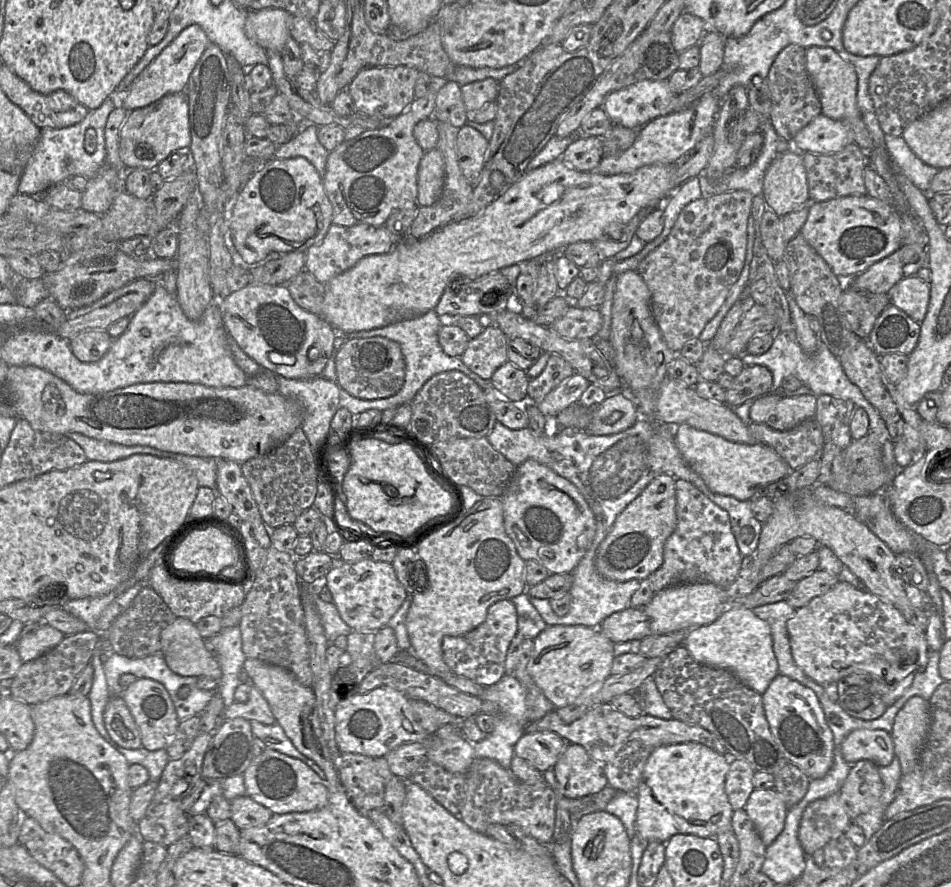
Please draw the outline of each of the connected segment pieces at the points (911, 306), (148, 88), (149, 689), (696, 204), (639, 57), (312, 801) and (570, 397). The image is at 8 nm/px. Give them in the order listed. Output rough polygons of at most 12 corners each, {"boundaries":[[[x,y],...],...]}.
{"boundaries":[[[911,275],[890,302],[914,321],[926,315],[930,284]],[[183,29],[135,78],[119,104],[129,112],[184,91],[209,42]],[[137,678],[121,696],[142,747],[166,749],[180,723],[166,688]],[[705,194],[638,265],[667,346],[699,338],[744,265],[753,195]],[[644,30],[570,110],[555,135],[580,132],[606,96],[679,69],[670,32]],[[273,749],[242,774],[273,814],[308,812],[329,791],[306,763]],[[575,372],[535,404],[555,418],[590,384]]]}

